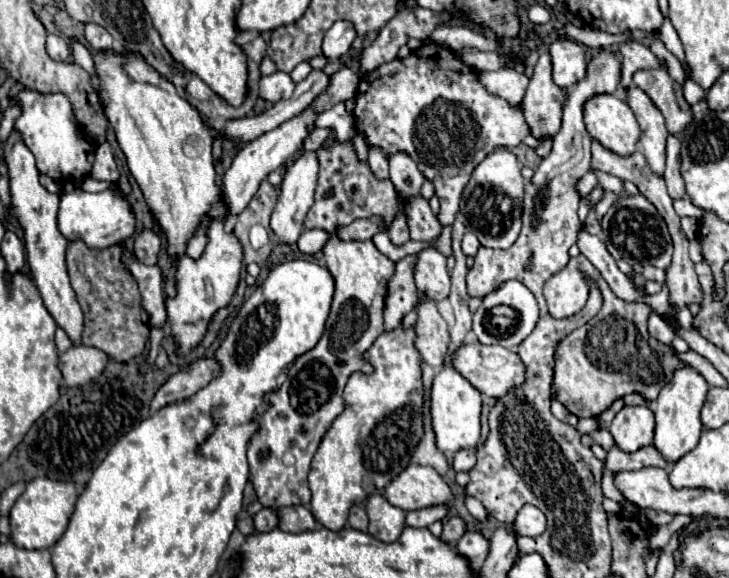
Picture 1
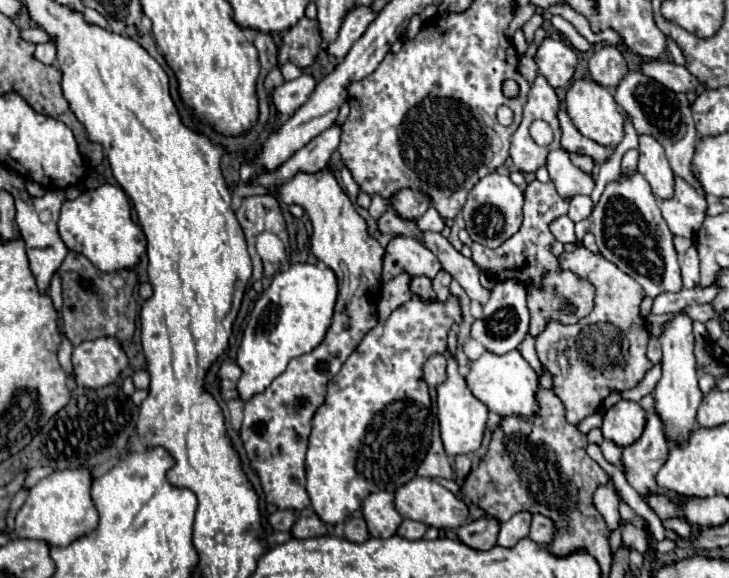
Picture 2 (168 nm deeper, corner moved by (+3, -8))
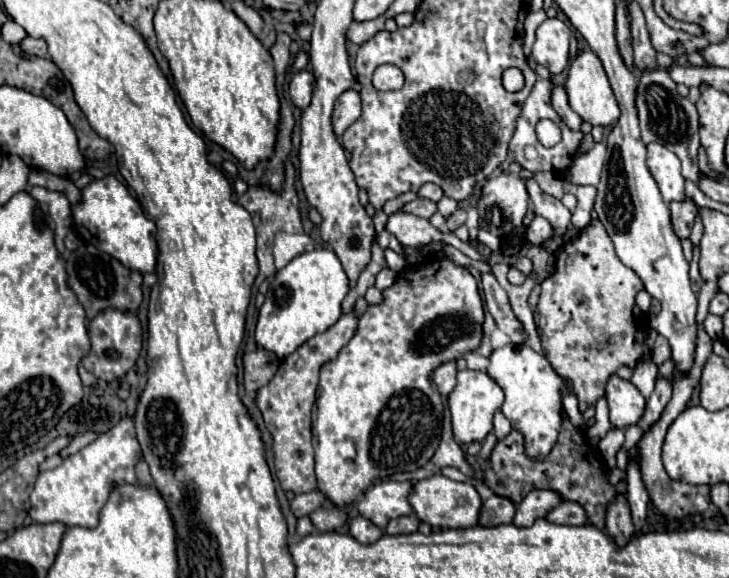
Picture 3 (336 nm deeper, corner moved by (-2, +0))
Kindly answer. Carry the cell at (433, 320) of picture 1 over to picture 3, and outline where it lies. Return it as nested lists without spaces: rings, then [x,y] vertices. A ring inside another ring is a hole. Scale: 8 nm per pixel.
[[[446,362],[446,364],[442,364],[440,368],[436,368],[436,372],[434,372],[434,376],[432,376],[438,392],[440,392],[444,398],[448,398],[450,392],[454,390],[456,372],[458,372],[458,370],[456,370],[456,362]]]

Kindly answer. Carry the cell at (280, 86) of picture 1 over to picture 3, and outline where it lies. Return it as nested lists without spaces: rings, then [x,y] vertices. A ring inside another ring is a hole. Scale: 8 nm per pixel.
[[[302,70],[302,72],[296,72],[290,80],[290,98],[292,102],[298,106],[298,108],[306,108],[310,104],[310,98],[312,98],[312,90],[314,90],[314,76],[308,72],[308,70]]]

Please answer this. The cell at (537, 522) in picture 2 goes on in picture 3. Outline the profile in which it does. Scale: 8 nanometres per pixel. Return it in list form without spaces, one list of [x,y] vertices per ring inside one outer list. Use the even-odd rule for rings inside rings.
[[[562,502],[546,516],[546,520],[554,524],[564,524],[564,526],[582,526],[588,522],[588,516],[578,502]]]

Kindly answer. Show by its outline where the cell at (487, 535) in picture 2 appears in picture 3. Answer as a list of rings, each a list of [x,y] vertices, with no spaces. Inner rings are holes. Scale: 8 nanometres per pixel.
[[[490,496],[482,510],[480,510],[480,524],[482,526],[500,526],[500,524],[510,524],[514,520],[516,506],[512,500],[506,500],[502,496]]]

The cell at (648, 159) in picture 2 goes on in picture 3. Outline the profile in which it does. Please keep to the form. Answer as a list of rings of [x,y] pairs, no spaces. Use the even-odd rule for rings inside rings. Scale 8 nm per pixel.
[[[648,144],[646,166],[656,180],[664,202],[684,200],[684,176],[680,174],[680,160],[674,152],[666,150],[662,144]]]

